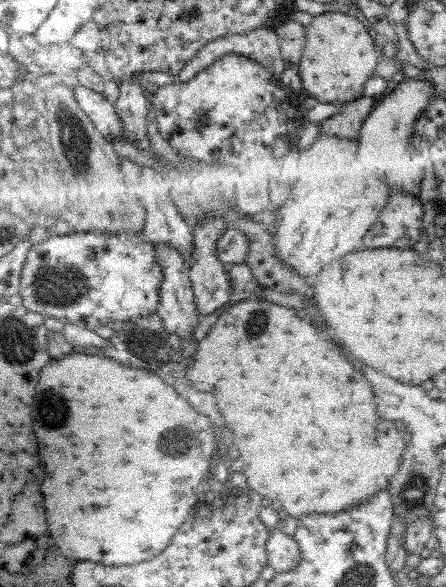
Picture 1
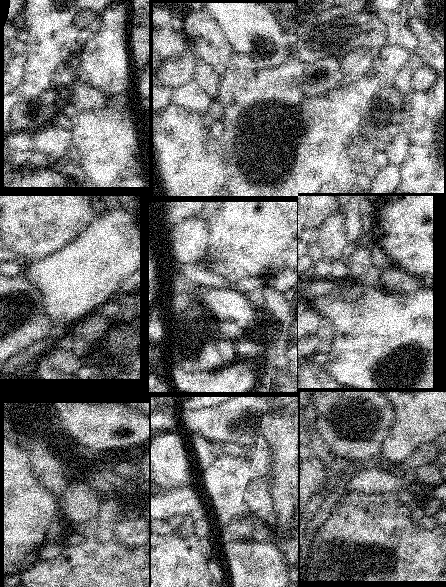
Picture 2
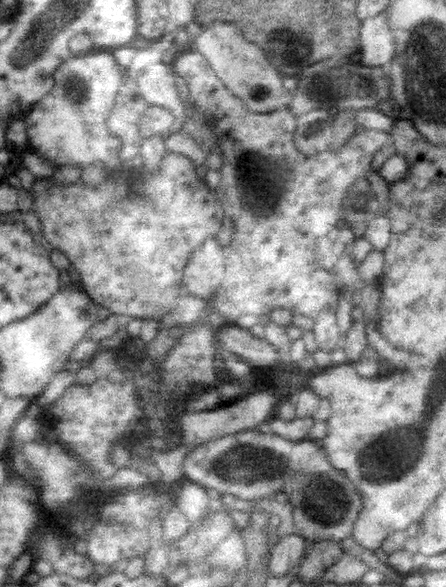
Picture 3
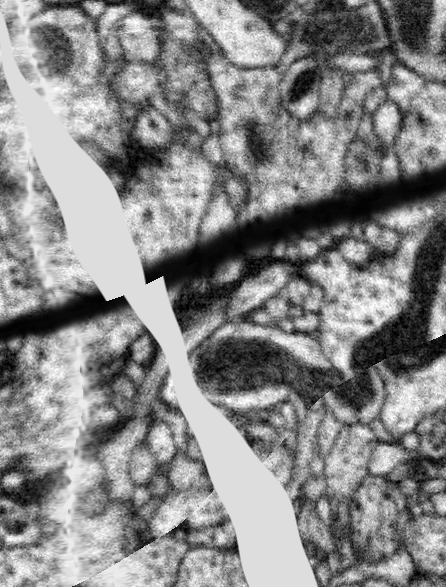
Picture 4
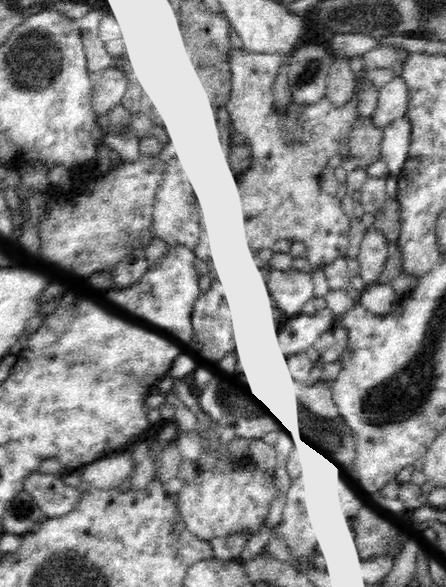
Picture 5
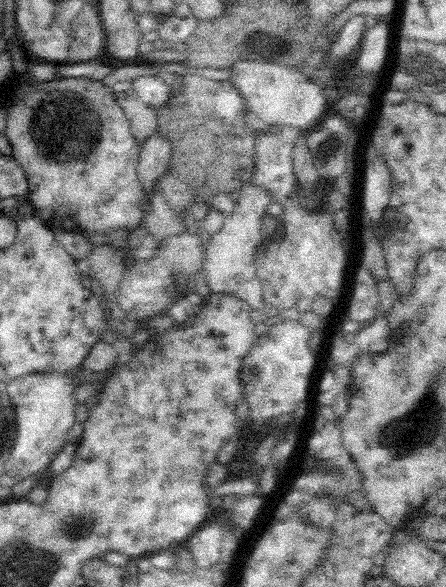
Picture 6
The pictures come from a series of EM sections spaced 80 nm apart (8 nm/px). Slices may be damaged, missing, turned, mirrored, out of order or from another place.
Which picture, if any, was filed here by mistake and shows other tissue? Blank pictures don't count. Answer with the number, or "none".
1

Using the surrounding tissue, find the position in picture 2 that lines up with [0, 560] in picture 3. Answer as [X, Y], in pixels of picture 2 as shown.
[37, 520]

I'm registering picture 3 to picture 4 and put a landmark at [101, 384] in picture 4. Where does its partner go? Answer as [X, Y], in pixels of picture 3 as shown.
[134, 452]

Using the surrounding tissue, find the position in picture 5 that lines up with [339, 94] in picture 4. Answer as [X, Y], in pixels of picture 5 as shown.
[349, 76]

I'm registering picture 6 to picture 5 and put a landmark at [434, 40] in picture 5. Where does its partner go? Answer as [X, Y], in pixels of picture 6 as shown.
[398, 91]

